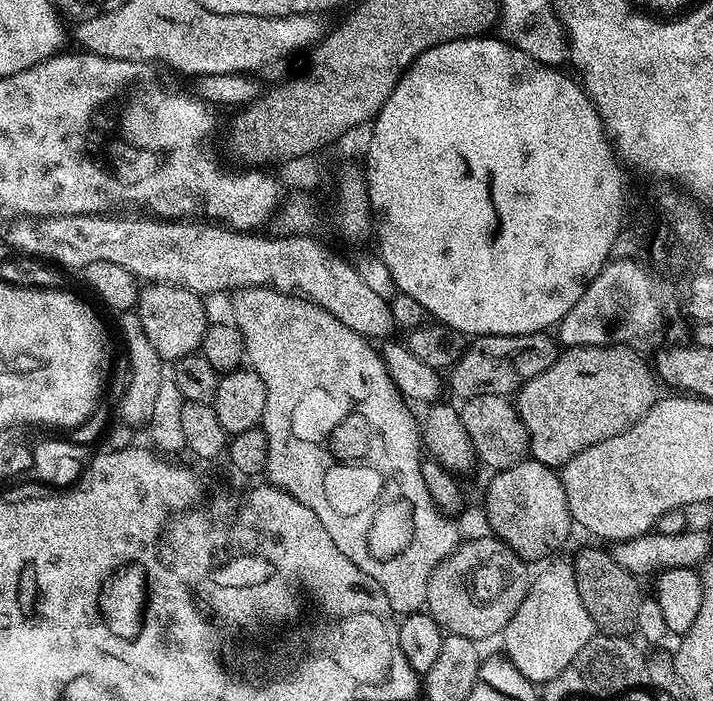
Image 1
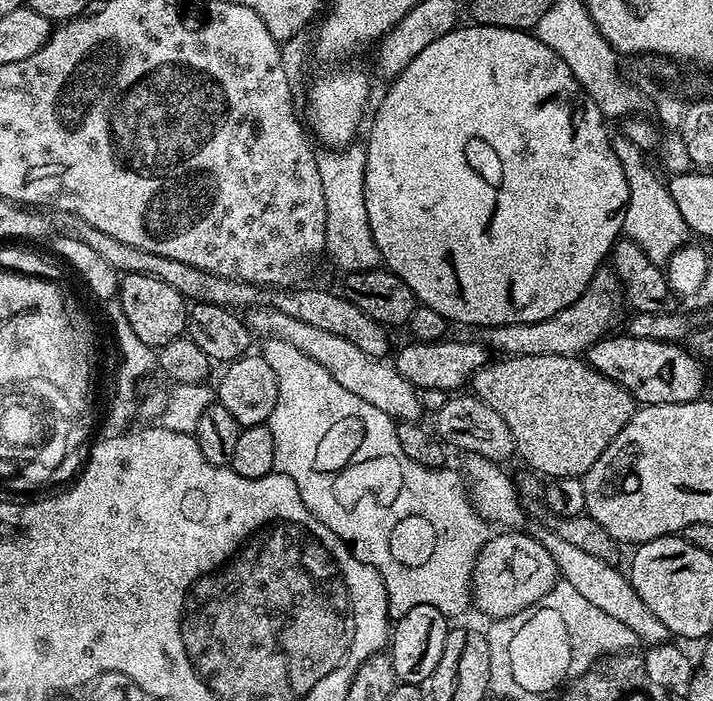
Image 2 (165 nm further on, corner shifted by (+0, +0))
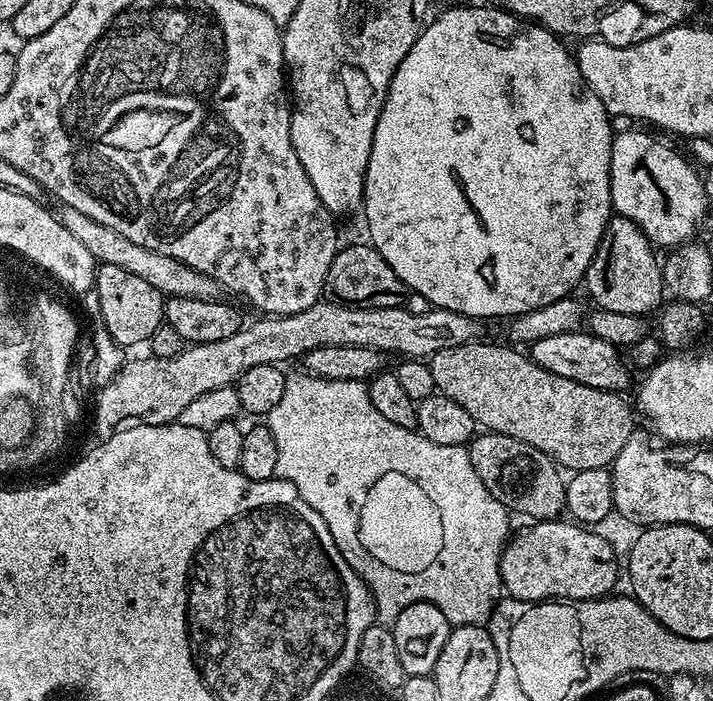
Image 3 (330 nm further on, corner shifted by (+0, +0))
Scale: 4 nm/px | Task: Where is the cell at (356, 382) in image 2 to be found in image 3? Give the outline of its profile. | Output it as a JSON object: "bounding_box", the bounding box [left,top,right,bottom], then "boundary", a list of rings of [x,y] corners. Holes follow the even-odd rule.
{"bounding_box":[58,206,218,300],"boundary":[[[62,206],[59,209],[58,218],[61,220],[66,230],[74,236],[89,250],[92,257],[97,263],[119,266],[122,270],[127,270],[130,274],[135,274],[138,278],[145,279],[154,286],[163,296],[176,296],[188,298],[202,298],[203,300],[213,299],[218,292],[216,280],[200,271],[194,270],[193,267],[186,266],[185,263],[178,262],[176,258],[170,255],[158,254],[157,251],[146,250],[144,246],[138,246],[137,243],[131,242],[128,238],[118,234],[108,226],[100,222],[95,222],[92,218],[82,214],[81,211],[73,207]]]}

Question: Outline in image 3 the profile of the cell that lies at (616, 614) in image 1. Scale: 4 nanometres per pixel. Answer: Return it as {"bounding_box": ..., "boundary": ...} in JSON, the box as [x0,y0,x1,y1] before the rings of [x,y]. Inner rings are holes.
{"bounding_box":[467,430,565,522],"boundary":[[[487,430],[473,436],[467,449],[470,463],[474,465],[478,478],[482,478],[482,486],[486,486],[498,502],[510,506],[513,513],[521,512],[529,516],[529,521],[539,522],[557,519],[565,511],[565,477],[556,461],[542,454],[542,450],[534,450],[534,446],[526,442],[518,442],[518,438]]]}

